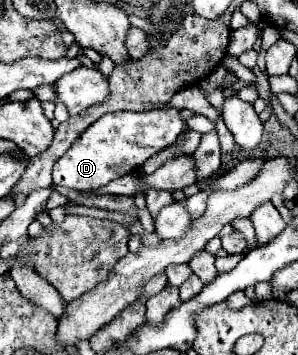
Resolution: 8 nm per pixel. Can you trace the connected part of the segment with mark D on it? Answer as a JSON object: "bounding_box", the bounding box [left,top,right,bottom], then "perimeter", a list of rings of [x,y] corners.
{"bounding_box":[54,109,184,191],"perimeter":[[[152,109],[144,113],[118,111],[92,123],[72,147],[54,163],[54,183],[78,191],[94,191],[110,181],[138,171],[146,159],[172,145],[184,131],[184,121],[176,109]]]}

